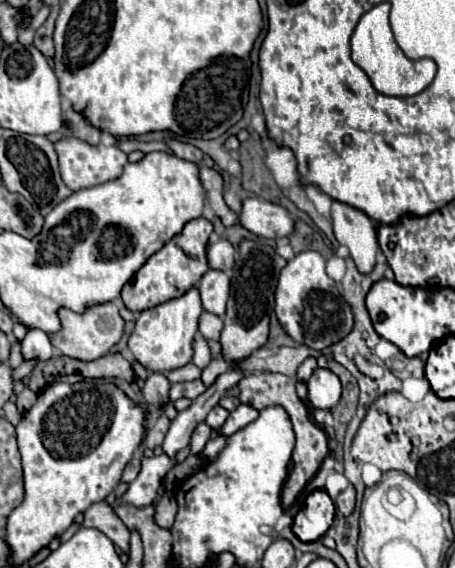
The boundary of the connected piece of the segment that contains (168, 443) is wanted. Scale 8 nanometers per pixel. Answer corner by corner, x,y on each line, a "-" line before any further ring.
231,368
229,372
223,372
221,376
217,376
217,380
201,394
193,400
193,404
179,412
177,418
171,422
171,428
163,440
163,452
169,454
171,458
175,458
175,454
185,448
191,440
191,434
195,430
195,424
203,422
205,416
209,414
209,410
213,406
219,404
219,400
225,396
225,392
233,386
239,384
239,380
245,376
243,370
237,370
237,368

